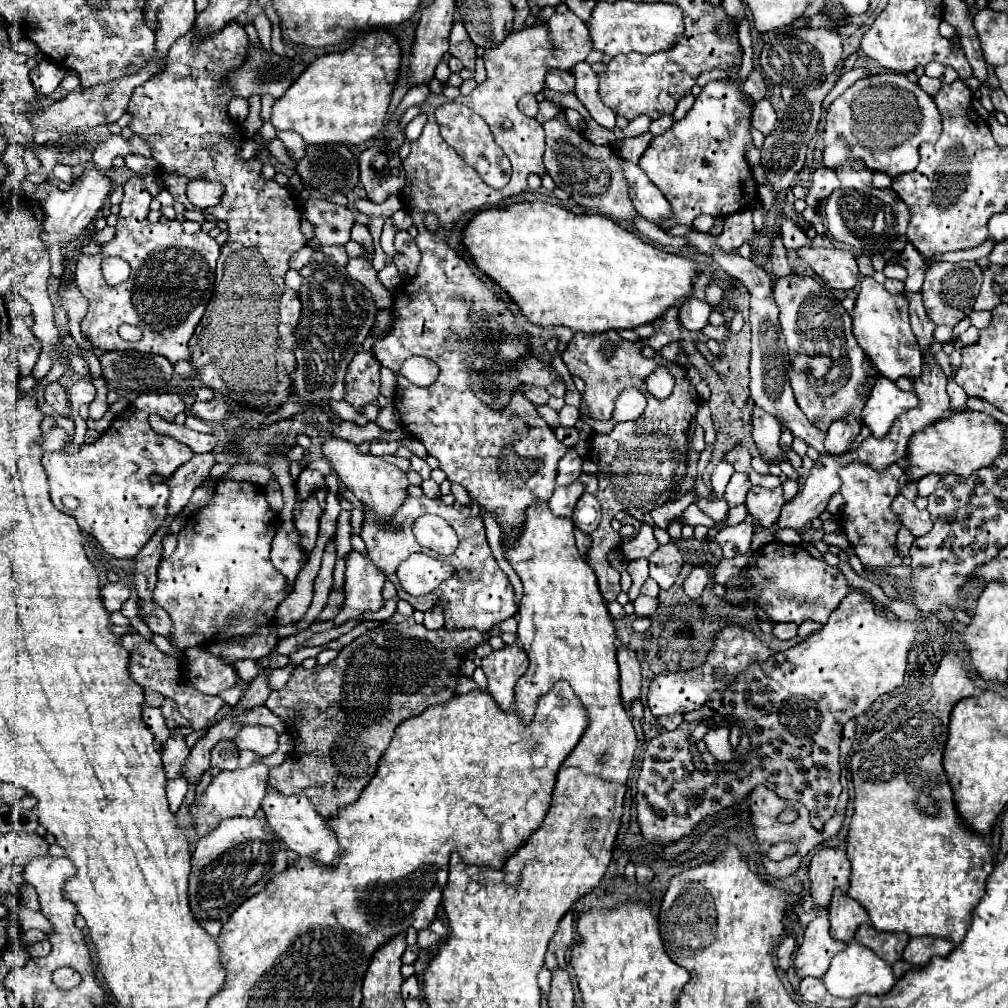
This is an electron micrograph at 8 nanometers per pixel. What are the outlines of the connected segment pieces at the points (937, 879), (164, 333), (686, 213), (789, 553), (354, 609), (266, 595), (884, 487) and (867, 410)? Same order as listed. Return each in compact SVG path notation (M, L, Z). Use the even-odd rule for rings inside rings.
M919 641L913 645L905 683L897 687L897 691L877 699L865 715L857 717L853 755L849 761L855 785L855 813L847 833L847 859L851 863L851 887L847 893L869 913L877 931L903 931L909 937L947 937L959 945L971 925L973 909L985 895L985 881L993 871L993 853L989 839L969 831L955 811L953 791L941 765L949 713L955 701L941 703L943 707L937 709L935 693L951 693L961 701L975 695L975 687L965 663L955 653L945 655L935 673L935 657L931 659L925 647L927 645Z
M137 175L131 177L125 183L125 197L121 201L113 241L103 243L97 255L77 257L75 281L81 293L89 299L89 311L81 323L81 331L87 333L91 343L101 351L137 349L163 355L173 365L177 361L191 361L187 343L213 293L219 245L203 231L193 235L185 233L179 221L149 223L147 216L151 201L152 196L145 189L143 179ZM109 255L117 255L131 265L129 279L115 287L109 287L101 275L101 261ZM121 323L137 325L143 331L143 339L137 343L123 341L117 333Z
M737 69L729 71L727 81L707 83L691 111L669 131L653 137L639 159L639 167L671 203L671 217L659 225L663 231L675 225L691 225L701 213L725 217L751 205L755 181L745 159L745 145L751 143L751 107L743 103L743 97Z
M769 543L769 545L761 547L761 549L757 549L749 557L747 565L739 571L739 575L735 575L733 579L729 579L725 583L725 589L727 589L727 593L725 593L727 603L731 603L731 605L747 605L749 601L755 601L767 613L771 623L793 621L797 625L801 625L807 619L825 623L829 619L829 615L839 607L843 597L849 591L855 591L855 587L849 585L849 581L845 579L845 575L837 567L829 567L823 559L811 557L801 545L785 545L785 543ZM745 583L749 583L749 590L741 590Z
M351 551L345 571L345 605L335 617L335 625L343 625L351 619L361 621L367 611L379 611L385 603L381 597L383 583L385 575L381 575L373 561Z
M219 479L211 503L187 519L187 525L179 533L175 553L161 559L157 569L153 601L163 607L173 621L173 631L167 637L173 647L181 651L195 647L195 635L201 635L205 641L247 637L253 635L253 629L258 631L261 623L269 623L265 617L261 621L259 613L275 611L277 605L287 597L287 579L269 561L273 537L275 513L265 499L265 491L249 481Z
M851 461L839 471L841 489L845 499L843 507L843 529L849 537L853 553L865 567L895 567L899 557L895 551L895 537L899 531L897 517L891 511L891 501L899 495L901 483L905 481L905 467L899 463L889 465L885 471L875 471L861 461Z
M879 377L877 383L873 385L871 397L867 399L861 419L863 425L871 429L871 435L881 439L887 435L889 427L897 419L897 415L917 407L917 395L913 391L905 393L897 389L897 385L885 377Z

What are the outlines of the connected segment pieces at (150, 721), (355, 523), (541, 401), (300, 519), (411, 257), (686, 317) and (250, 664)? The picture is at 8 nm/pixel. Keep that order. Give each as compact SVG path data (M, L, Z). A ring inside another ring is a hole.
M145 705L143 707L143 721L147 723L147 727L151 729L151 733L155 735L155 741L159 745L163 745L169 737L171 737L171 731L169 727L165 725L165 719L161 715L161 709L155 709L155 707L149 707Z
M359 507L351 509L351 535L361 535L363 519L365 519L365 513L363 513L363 509L359 509Z
M521 385L519 393L523 393L533 405L545 405L551 397L543 387L535 387L535 385Z
M315 495L307 497L305 501L297 503L295 507L295 527L301 533L301 547L309 553L315 547L317 541L317 533L319 533L319 517L323 513L323 509L319 507L317 499L313 499Z
M397 231L395 235L395 251L393 263L403 279L413 279L417 275L417 267L421 261L421 253L415 245L415 239L407 231Z
M689 297L679 309L679 321L687 331L701 331L707 325L709 313L711 307L705 301L697 297Z
M243 659L243 661L235 661L233 663L233 669L237 671L237 677L241 681L253 681L257 675L259 675L259 667L253 659Z

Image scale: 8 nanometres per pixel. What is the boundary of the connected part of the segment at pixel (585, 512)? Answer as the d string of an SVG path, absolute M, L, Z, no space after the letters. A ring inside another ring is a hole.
M585 493L577 501L577 507L573 511L571 521L583 533L593 533L593 529L597 529L597 525L599 525L599 519L601 519L601 505L599 505L599 501L595 499L595 495Z

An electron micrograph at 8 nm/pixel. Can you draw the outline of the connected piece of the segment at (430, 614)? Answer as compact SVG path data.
M433 609L433 611L427 611L425 613L425 627L427 629L433 629L433 631L437 631L437 629L441 629L443 627L443 615L441 615L441 609Z

